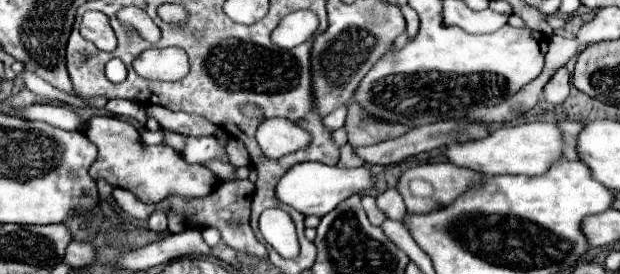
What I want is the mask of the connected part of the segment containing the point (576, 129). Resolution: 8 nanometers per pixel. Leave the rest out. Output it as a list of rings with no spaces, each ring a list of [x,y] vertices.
[[[562,121],[558,125],[560,125],[562,133],[564,133],[564,157],[572,159],[572,161],[580,159],[578,153],[576,153],[576,137],[578,137],[578,133],[580,133],[580,129],[584,125],[576,123],[576,121]]]

